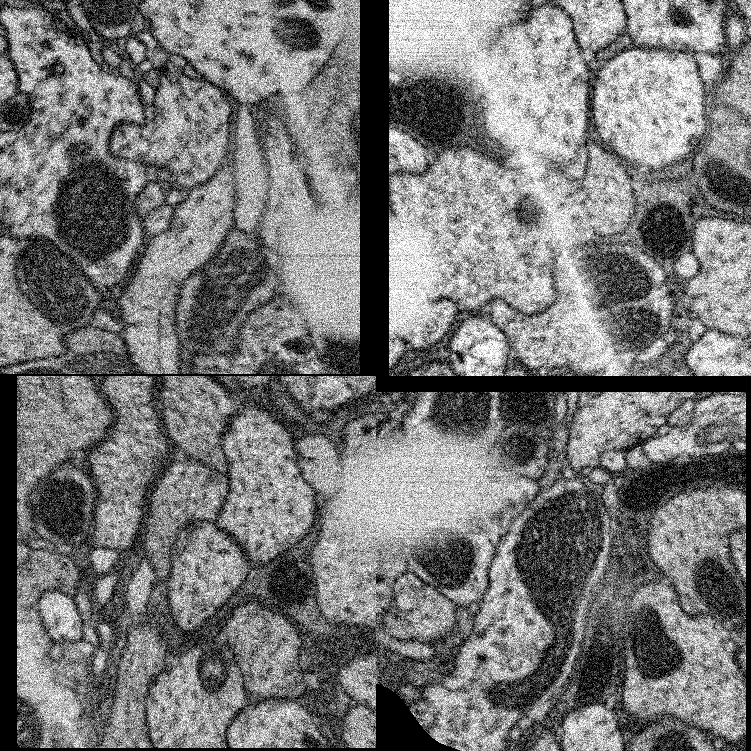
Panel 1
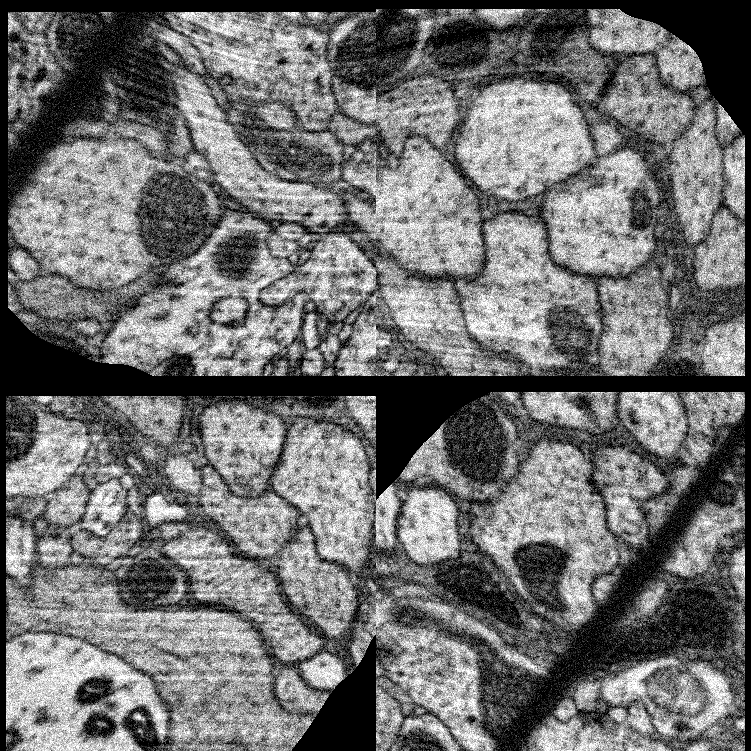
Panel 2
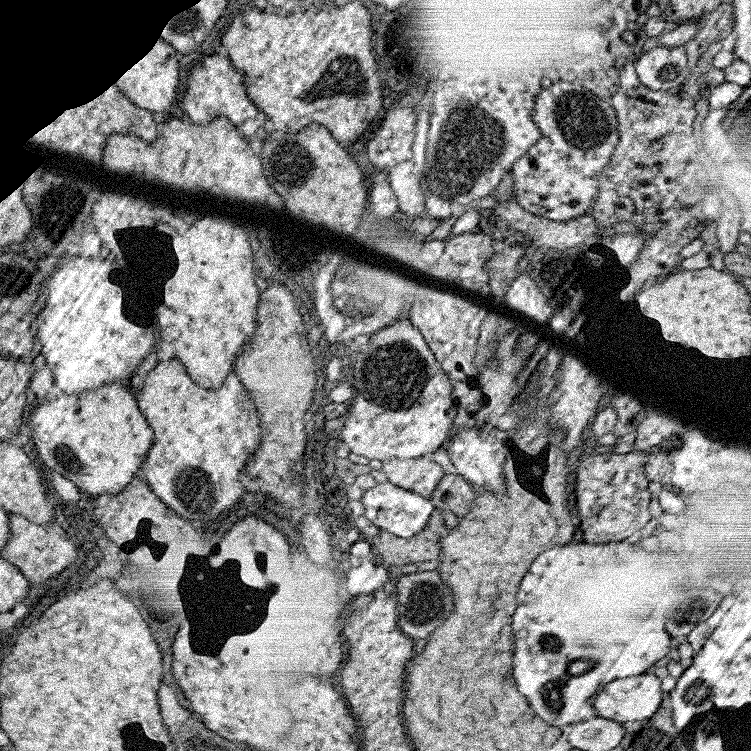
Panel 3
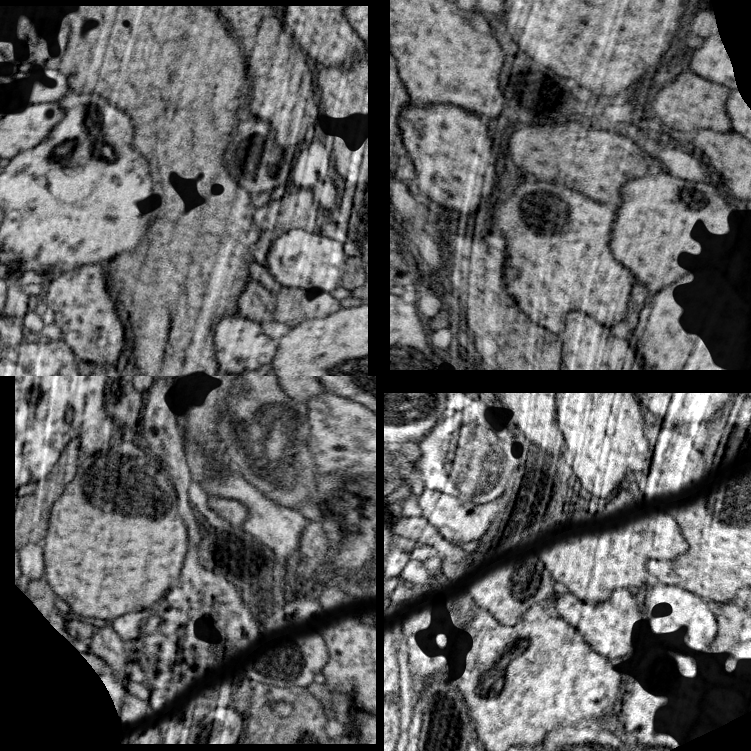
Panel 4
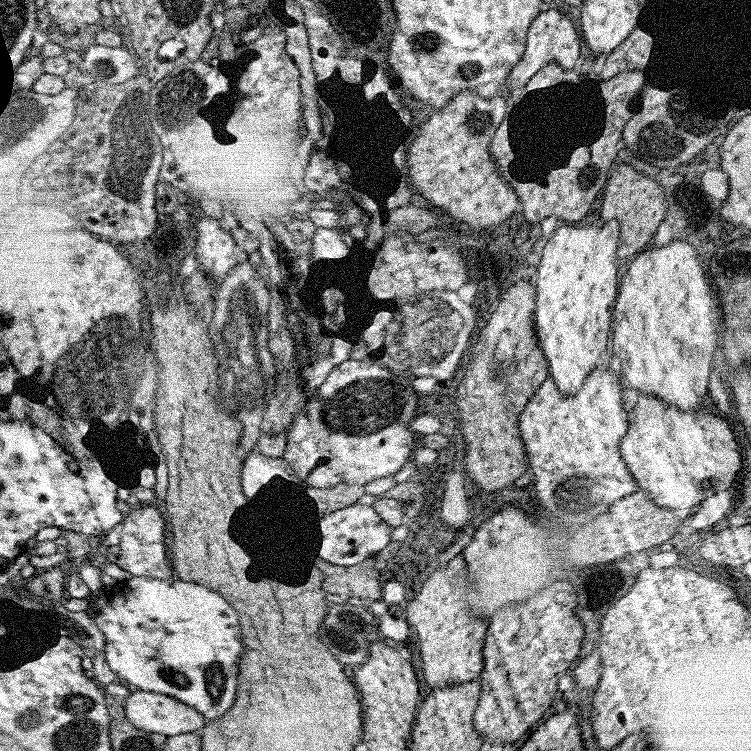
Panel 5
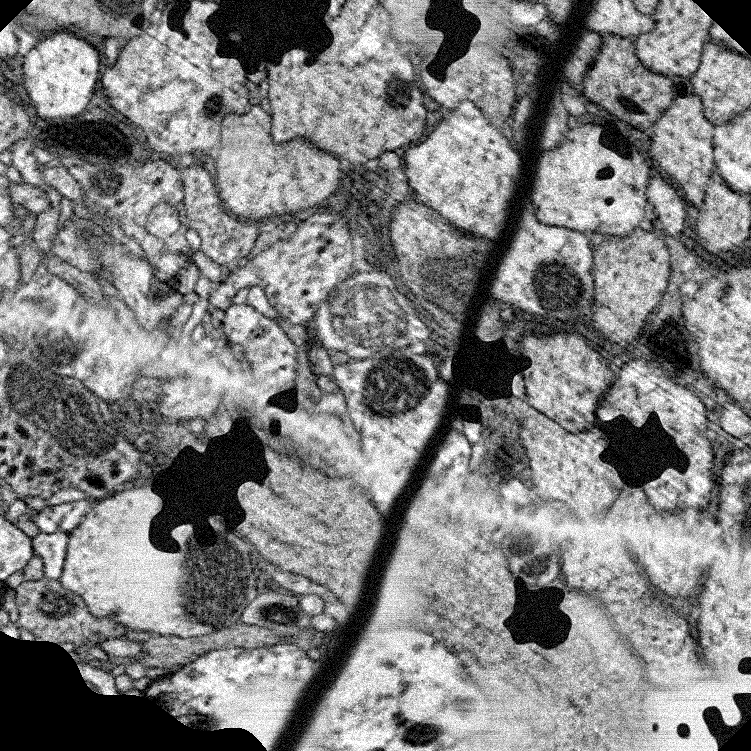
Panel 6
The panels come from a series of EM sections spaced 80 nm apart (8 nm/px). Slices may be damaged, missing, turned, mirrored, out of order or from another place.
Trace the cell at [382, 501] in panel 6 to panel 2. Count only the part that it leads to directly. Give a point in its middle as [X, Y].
[374, 168]

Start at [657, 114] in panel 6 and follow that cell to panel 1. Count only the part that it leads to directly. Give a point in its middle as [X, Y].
[749, 87]

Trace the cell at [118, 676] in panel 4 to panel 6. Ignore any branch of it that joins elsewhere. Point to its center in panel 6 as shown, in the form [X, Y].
[51, 548]

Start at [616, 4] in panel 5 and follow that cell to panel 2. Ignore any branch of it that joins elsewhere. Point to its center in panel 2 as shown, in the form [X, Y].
[652, 412]

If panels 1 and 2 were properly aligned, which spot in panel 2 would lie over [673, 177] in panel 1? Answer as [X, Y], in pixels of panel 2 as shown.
[503, 80]

